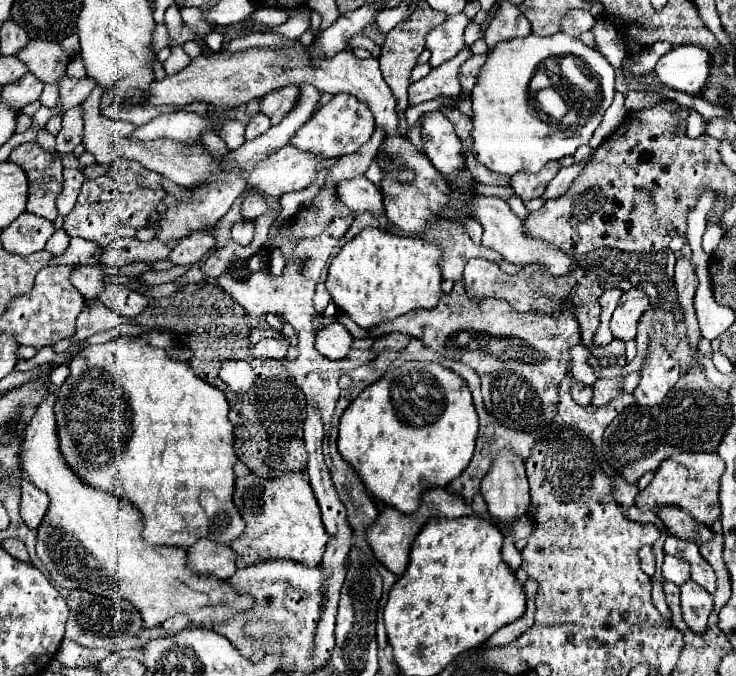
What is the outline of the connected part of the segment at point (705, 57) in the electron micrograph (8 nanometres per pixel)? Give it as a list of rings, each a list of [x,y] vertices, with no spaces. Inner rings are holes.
[[[677,46],[657,62],[655,80],[695,96],[709,76],[709,60],[711,54],[699,46]]]

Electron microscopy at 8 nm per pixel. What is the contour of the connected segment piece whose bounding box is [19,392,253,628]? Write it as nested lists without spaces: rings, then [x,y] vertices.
[[[49,392],[45,402],[39,406],[37,414],[33,416],[29,428],[25,430],[25,440],[19,452],[19,466],[27,474],[27,480],[33,482],[39,490],[43,490],[51,498],[49,512],[37,530],[37,556],[47,566],[51,580],[61,588],[71,588],[71,590],[79,588],[79,590],[89,590],[97,596],[131,602],[139,610],[145,628],[155,628],[157,624],[165,622],[169,616],[175,614],[185,614],[189,618],[189,626],[193,628],[213,628],[215,624],[227,622],[233,616],[251,610],[253,598],[249,598],[249,594],[241,594],[233,590],[233,586],[229,586],[227,580],[215,578],[213,574],[193,572],[187,566],[187,550],[173,548],[173,546],[145,544],[141,538],[141,518],[131,504],[121,502],[103,490],[87,486],[71,472],[57,446],[53,402],[55,398]]]

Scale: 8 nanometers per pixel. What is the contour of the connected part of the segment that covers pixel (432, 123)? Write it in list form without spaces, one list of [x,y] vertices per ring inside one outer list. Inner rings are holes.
[[[441,112],[423,114],[421,124],[421,138],[427,158],[441,174],[453,178],[465,168],[465,148],[457,138],[453,124]]]

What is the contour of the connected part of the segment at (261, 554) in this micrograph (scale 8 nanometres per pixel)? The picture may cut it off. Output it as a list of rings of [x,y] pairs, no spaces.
[[[287,472],[277,480],[263,480],[257,474],[237,478],[233,502],[247,524],[245,534],[231,544],[231,548],[239,554],[239,568],[277,558],[295,560],[305,566],[321,564],[331,538],[321,522],[321,510],[313,488],[305,482],[301,472]]]

